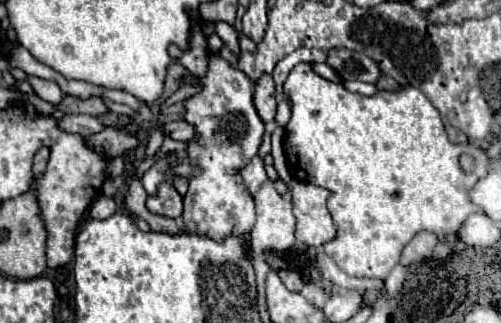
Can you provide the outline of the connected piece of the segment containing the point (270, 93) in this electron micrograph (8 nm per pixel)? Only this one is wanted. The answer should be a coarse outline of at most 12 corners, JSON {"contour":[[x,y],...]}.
{"contour":[[272,75],[256,81],[254,105],[264,123],[274,121],[276,97]]}

